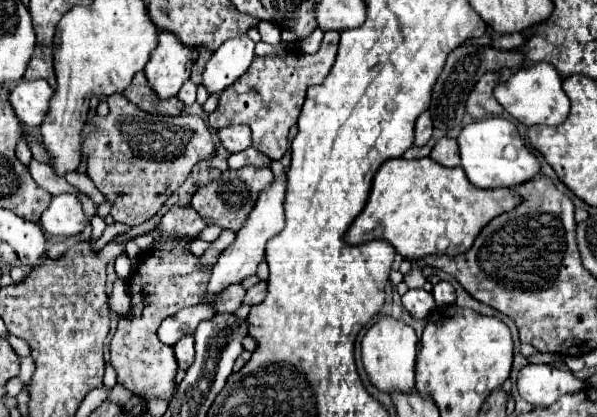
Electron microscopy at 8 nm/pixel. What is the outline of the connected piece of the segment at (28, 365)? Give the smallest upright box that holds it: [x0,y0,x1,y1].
[19,357,35,389]

